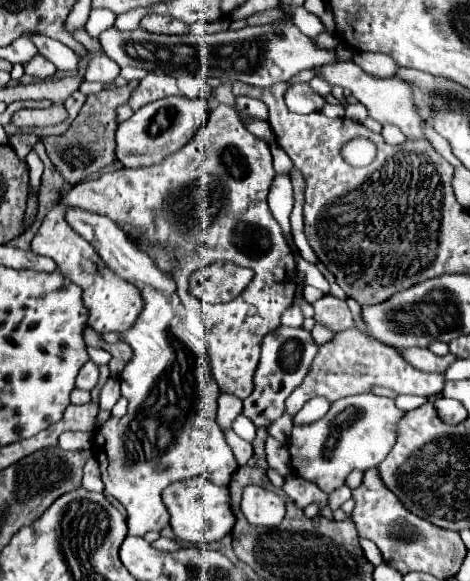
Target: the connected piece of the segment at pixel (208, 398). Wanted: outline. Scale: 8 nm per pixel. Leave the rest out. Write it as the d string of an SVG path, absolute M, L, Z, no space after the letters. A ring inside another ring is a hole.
M70 208L66 212L66 220L82 238L86 238L96 248L102 260L120 278L140 288L142 298L146 302L132 330L122 332L124 342L130 344L134 350L132 360L126 364L124 372L120 374L122 396L128 400L128 412L124 418L120 420L110 418L106 424L100 426L100 430L94 436L92 454L100 464L106 494L116 498L128 512L128 534L144 536L150 530L160 532L170 522L170 514L160 496L168 484L202 474L202 476L208 476L208 480L218 486L228 486L234 470L238 468L236 458L230 446L226 444L224 432L216 424L216 400L220 396L220 388L214 382L214 376L210 370L208 346L204 338L194 336L184 326L184 306L176 294L174 280L166 272L162 272L156 266L156 262L146 252L142 252L110 218L98 216L80 208ZM158 466L168 466L168 470L158 472L156 470Z

